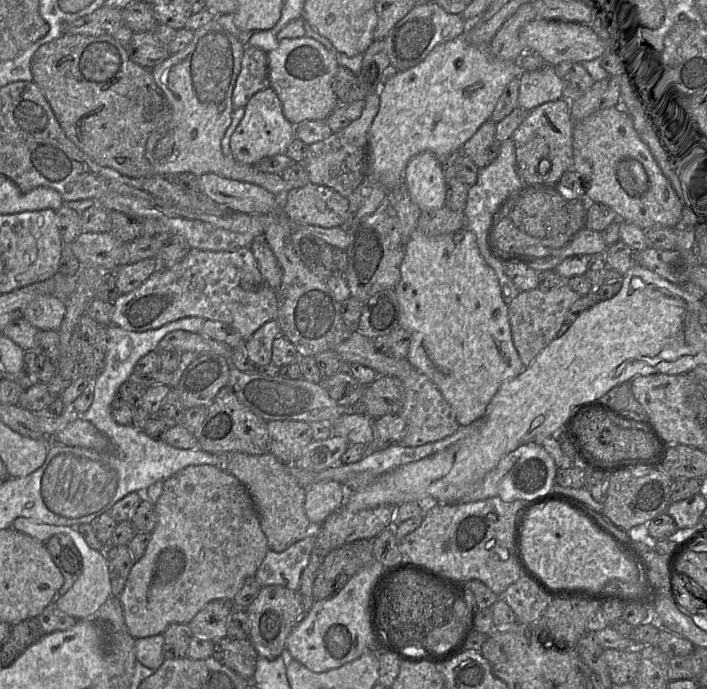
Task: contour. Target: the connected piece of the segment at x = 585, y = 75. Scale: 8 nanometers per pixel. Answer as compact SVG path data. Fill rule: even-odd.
M564 61L554 66L563 82L563 97L569 102L588 92L595 83L591 75L579 62Z

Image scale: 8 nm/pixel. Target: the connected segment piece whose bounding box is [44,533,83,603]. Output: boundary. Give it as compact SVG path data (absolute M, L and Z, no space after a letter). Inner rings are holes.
M55 534L45 543L51 558L64 577L64 584L56 592L53 602L63 596L73 586L83 570L83 558L71 537L67 534Z

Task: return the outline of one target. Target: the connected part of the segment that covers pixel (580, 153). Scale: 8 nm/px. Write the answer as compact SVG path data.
M618 106L605 108L595 112L594 114L584 118L583 120L574 122L572 129L572 146L574 154L572 169L580 175L582 182L585 183L584 199L586 199L588 203L605 204L611 207L617 213L619 217L618 221L626 221L628 223L632 223L639 226L643 230L649 229L653 226L676 227L676 225L680 222L685 212L685 199L683 199L674 184L664 174L651 149L636 131L632 122L630 121L629 115L623 108L620 108Z

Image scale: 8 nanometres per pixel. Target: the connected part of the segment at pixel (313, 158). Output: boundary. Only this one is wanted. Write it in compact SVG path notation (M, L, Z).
M379 90L368 95L361 116L327 139L309 145L303 161L312 184L327 186L348 198L367 178L368 133L380 108Z

